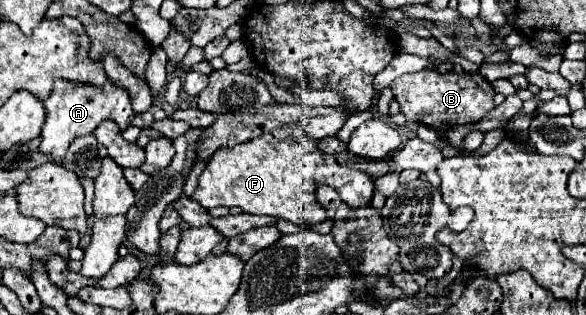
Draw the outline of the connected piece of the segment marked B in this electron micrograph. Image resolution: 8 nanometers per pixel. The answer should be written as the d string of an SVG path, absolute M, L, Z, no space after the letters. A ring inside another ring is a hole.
M419 71L401 75L391 83L395 99L401 107L401 113L409 121L417 121L423 125L433 127L435 131L447 131L449 127L475 123L483 119L495 105L493 105L493 87L491 83L481 77L479 73L463 73L457 75L453 71L441 75L437 71Z

